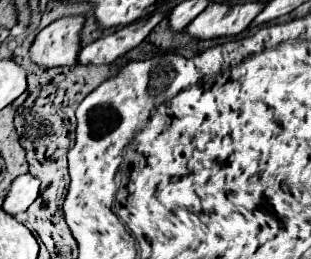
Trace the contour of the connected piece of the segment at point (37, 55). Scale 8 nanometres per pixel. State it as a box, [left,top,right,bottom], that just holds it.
[28,18,84,68]

